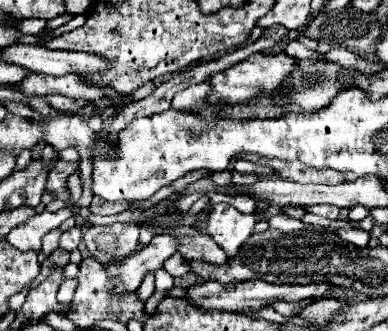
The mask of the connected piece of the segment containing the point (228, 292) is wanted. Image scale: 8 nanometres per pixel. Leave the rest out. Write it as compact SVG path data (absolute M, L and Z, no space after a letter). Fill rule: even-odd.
M250 280L250 282L238 282L238 284L220 284L220 282L204 282L204 284L194 284L188 288L188 296L196 300L196 304L208 312L208 310L222 310L222 312L242 312L248 308L260 310L268 306L270 302L282 300L282 302L300 302L304 298L326 298L330 296L332 286L326 282L320 284L308 284L308 286L298 286L298 284L266 284L264 280Z

